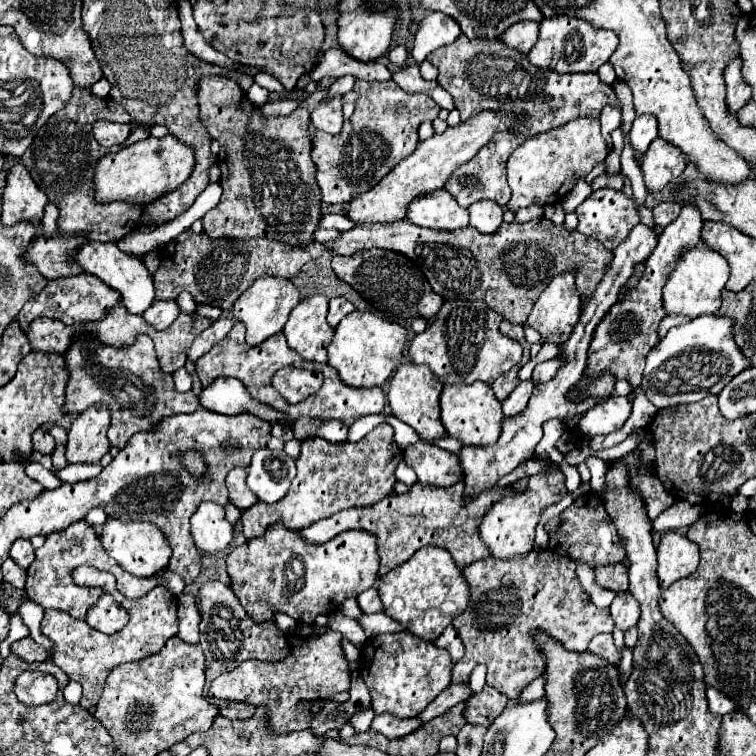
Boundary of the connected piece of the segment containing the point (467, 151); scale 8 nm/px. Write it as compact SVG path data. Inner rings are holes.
M485 111L475 117L471 117L465 123L459 123L457 127L447 127L443 135L433 135L427 141L421 141L419 147L405 157L395 169L391 169L389 175L385 175L383 181L373 185L373 189L361 193L359 197L351 199L345 205L345 215L355 223L395 223L407 217L407 205L435 189L443 189L447 177L457 169L457 165L469 161L475 157L475 153L491 141L493 133L505 129L513 131L515 115L501 115L495 111Z

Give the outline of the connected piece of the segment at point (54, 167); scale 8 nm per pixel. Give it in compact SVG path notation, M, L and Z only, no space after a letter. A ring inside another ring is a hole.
M73 89L69 103L61 111L57 111L53 117L47 119L39 135L33 139L33 143L21 157L21 161L31 171L31 177L39 185L39 189L49 193L49 199L55 201L57 207L61 209L57 225L63 233L83 231L89 237L89 241L115 243L139 227L137 221L143 209L137 209L133 203L127 203L127 201L99 203L95 199L93 175L95 175L97 161L117 151L117 147L111 147L111 149L101 147L95 141L91 125L97 119L115 121L115 123L131 123L129 113L113 99L95 97L89 89Z

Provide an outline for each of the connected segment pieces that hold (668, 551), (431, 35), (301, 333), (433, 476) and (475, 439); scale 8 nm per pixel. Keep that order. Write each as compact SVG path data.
M667 531L657 547L657 577L663 589L691 575L699 565L699 547L677 531Z
M429 13L421 21L419 31L415 35L411 59L415 59L415 63L423 63L431 51L435 51L441 45L453 43L459 33L461 33L461 29L451 17L447 17L443 13Z
M325 295L301 299L285 323L283 333L287 345L307 361L327 363L327 345L335 333L325 321L327 303L329 299Z
M415 443L413 451L405 451L405 463L415 469L423 485L451 487L465 477L457 455L429 443Z
M475 381L469 385L445 385L441 393L441 423L447 433L465 445L493 445L501 435L503 411L489 385Z

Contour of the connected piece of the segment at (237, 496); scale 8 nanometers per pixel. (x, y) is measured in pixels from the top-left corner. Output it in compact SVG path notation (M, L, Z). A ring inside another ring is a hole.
M231 469L227 475L227 489L229 489L229 503L233 503L239 509L253 507L259 499L257 495L247 487L245 483L247 469Z

